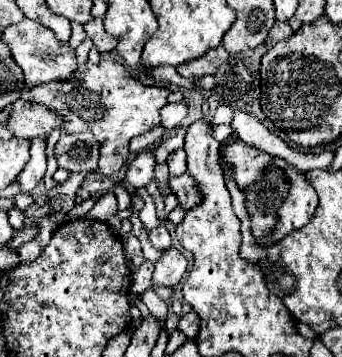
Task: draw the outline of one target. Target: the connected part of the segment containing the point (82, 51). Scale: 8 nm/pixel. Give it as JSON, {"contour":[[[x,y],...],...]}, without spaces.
{"contour":[[[85,38],[84,41],[75,49],[76,58],[78,61],[78,69],[74,73],[74,77],[85,70],[86,62],[88,61],[88,53],[93,47],[91,39]]]}

